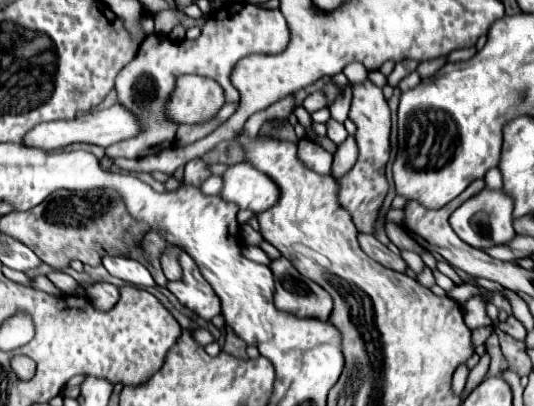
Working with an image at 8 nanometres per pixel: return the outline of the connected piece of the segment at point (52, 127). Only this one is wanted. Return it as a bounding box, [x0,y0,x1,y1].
[25,104,143,150]

